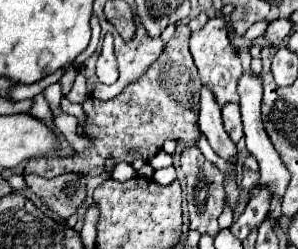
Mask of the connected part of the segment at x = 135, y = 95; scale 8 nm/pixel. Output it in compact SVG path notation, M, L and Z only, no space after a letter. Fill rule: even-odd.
M177 24L175 36L169 40L169 62L155 62L141 80L129 84L119 96L111 100L103 102L87 98L83 102L83 110L87 114L85 134L93 140L91 148L87 148L83 154L59 156L53 164L37 164L33 158L25 166L25 174L37 174L41 178L55 178L63 172L97 176L103 174L105 158L109 156L117 162L123 160L129 164L137 158L149 162L161 150L165 140L183 140L187 144L195 144L199 138L197 110L201 80L189 52L189 36L189 26Z

